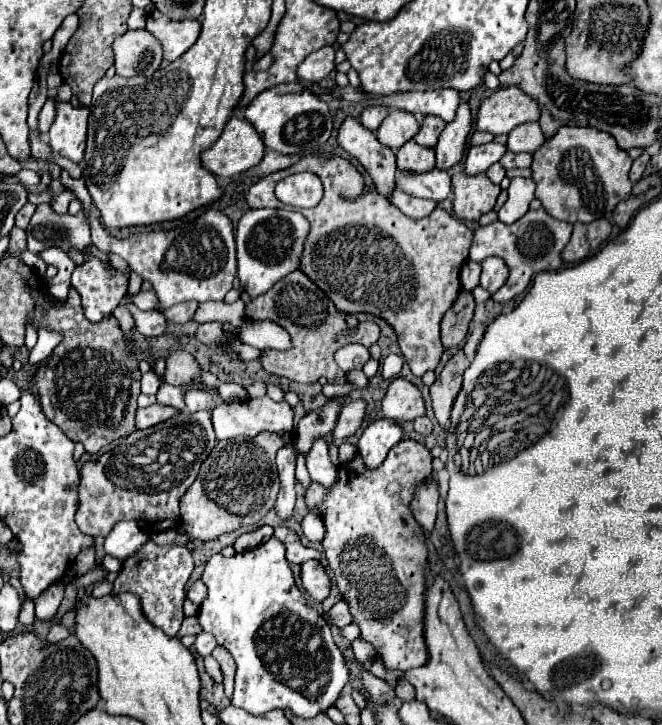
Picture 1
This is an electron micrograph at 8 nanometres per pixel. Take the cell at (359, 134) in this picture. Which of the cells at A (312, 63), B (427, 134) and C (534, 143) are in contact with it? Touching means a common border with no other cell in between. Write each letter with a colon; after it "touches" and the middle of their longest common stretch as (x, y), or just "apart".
A: apart
B: apart
C: apart

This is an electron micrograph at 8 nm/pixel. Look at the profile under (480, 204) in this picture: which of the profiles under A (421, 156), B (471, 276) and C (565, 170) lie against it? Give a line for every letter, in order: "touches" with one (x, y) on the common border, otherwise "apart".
A: apart
B: apart
C: apart

